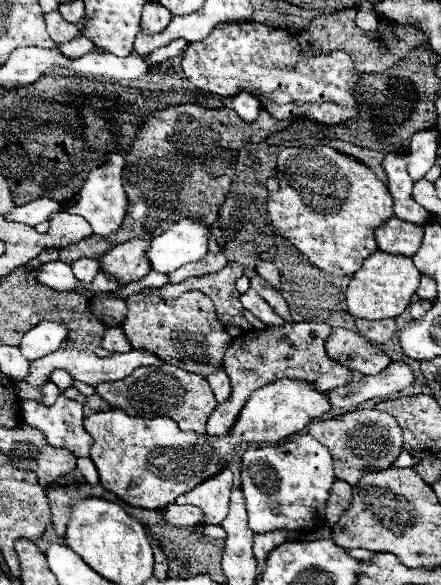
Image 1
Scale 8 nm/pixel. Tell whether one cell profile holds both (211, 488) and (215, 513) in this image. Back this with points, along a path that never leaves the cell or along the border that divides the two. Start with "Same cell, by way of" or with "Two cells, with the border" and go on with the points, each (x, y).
Same cell, by way of (211, 501)

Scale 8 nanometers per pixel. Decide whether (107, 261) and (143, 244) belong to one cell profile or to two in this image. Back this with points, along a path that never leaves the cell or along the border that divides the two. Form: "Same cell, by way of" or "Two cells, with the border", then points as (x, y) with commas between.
Same cell, by way of (128, 250)

